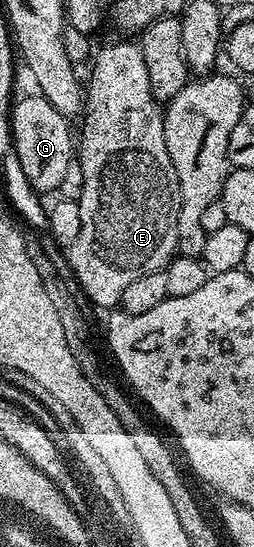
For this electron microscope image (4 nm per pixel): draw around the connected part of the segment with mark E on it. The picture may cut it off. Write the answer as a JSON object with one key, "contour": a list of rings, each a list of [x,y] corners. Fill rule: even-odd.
{"contour":[[[119,40],[123,41],[115,41],[94,54],[91,82],[85,85],[85,112],[81,117],[83,138],[77,141],[77,160],[81,175],[85,175],[85,187],[78,201],[81,235],[77,235],[65,253],[71,270],[87,287],[87,292],[97,301],[115,306],[119,305],[129,283],[141,279],[141,275],[153,275],[166,269],[176,256],[179,247],[177,215],[181,203],[177,171],[173,159],[169,159],[169,147],[165,147],[164,110],[149,87],[149,71],[143,53],[134,40]]]}

